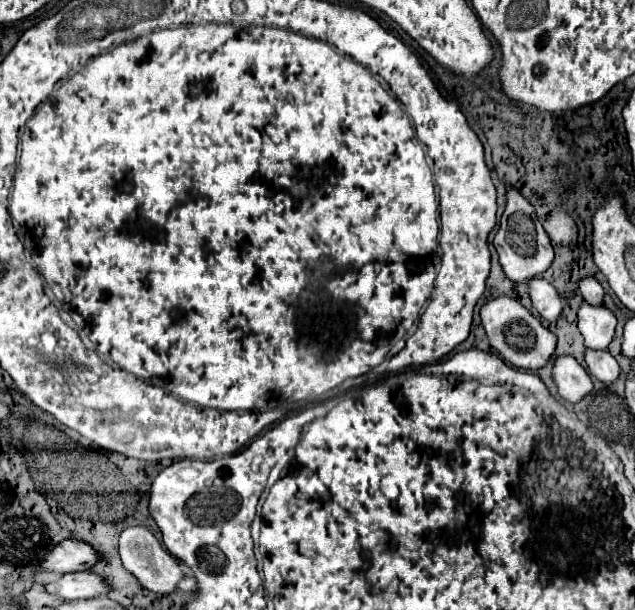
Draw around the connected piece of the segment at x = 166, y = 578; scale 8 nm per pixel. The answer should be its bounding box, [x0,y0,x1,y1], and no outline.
[120,526,182,594]

